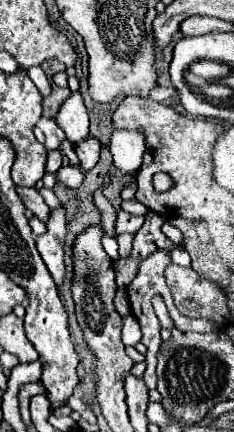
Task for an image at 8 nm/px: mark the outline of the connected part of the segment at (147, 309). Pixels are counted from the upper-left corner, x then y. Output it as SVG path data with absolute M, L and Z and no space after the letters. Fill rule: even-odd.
M161 249L161 251L155 251L151 253L147 259L143 259L139 263L139 273L137 277L133 279L133 283L129 285L129 303L131 303L131 311L133 315L137 317L139 325L141 325L141 331L143 331L143 339L141 343L147 347L147 353L145 353L145 363L147 363L147 369L145 369L145 375L143 375L143 381L147 383L149 389L157 389L157 375L155 375L155 365L157 365L157 353L159 353L159 345L161 345L161 337L159 337L159 331L161 331L161 325L159 325L159 319L153 311L153 305L151 305L151 299L155 295L161 295L167 309L169 309L169 315L171 319L177 323L177 321L183 321L183 331L197 331L197 333L209 333L209 331L215 331L217 325L211 323L211 321L205 321L205 319L189 319L189 317L183 317L177 307L173 305L173 297L171 293L167 291L167 285L165 285L165 277L163 277L163 271L165 267L171 263L169 259L169 251L167 249Z

